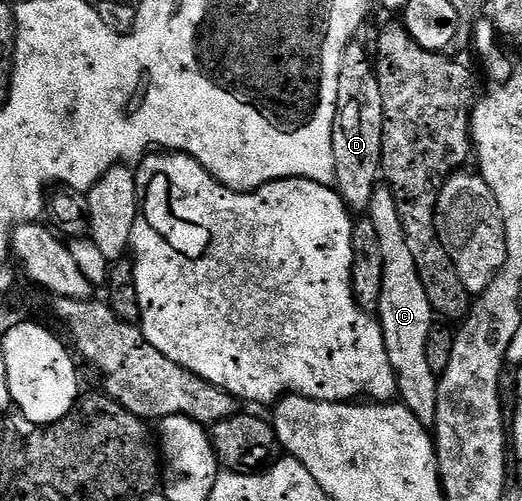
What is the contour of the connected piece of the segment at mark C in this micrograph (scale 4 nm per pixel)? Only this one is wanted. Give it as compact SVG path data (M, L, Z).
M377 188L366 214L372 217L371 233L378 244L382 260L382 296L378 321L386 340L390 364L396 373L398 398L403 406L414 412L414 416L418 416L423 426L432 428L436 425L438 408L438 376L430 372L430 364L426 364L426 336L430 336L434 325L434 311L418 276L418 264L406 244L406 232L402 228L402 220L398 220L398 204L392 191Z

